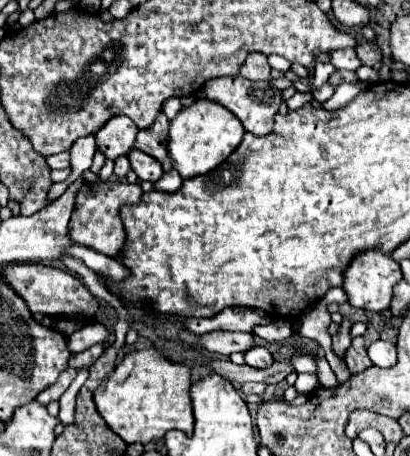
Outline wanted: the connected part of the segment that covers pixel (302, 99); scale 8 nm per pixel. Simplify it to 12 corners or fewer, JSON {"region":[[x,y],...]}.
{"region":[[296,93],[287,100],[290,110],[310,103],[312,93]]}

